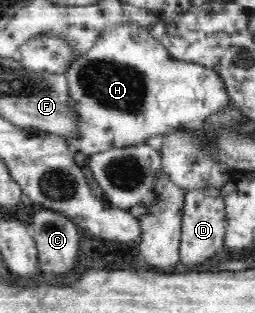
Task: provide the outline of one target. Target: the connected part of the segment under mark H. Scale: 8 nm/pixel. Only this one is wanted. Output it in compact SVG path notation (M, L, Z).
M132 21L107 29L88 53L71 63L65 75L79 124L77 134L64 140L73 141L77 153L89 157L202 123L231 101L215 70L174 58L160 41Z

